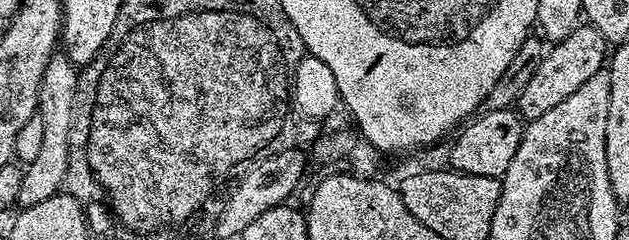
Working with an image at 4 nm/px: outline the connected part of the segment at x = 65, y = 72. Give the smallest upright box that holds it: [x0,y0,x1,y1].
[17,52,79,208]

